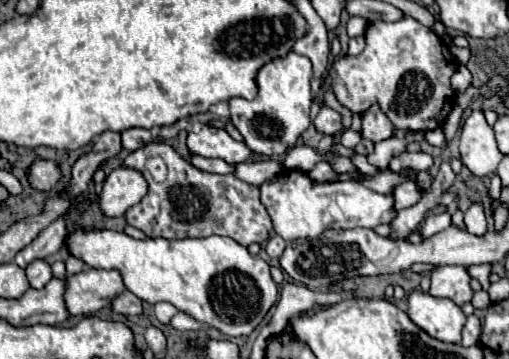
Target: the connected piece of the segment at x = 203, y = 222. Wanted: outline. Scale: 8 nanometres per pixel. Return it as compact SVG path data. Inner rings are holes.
M150 142L144 148L130 152L122 166L142 172L148 182L148 194L140 204L126 212L126 222L146 236L156 238L206 238L206 236L228 236L242 246L264 244L272 234L272 220L260 202L260 188L238 180L234 174L210 174L194 168L168 144ZM160 156L166 162L166 180L156 184L146 170L146 160Z

